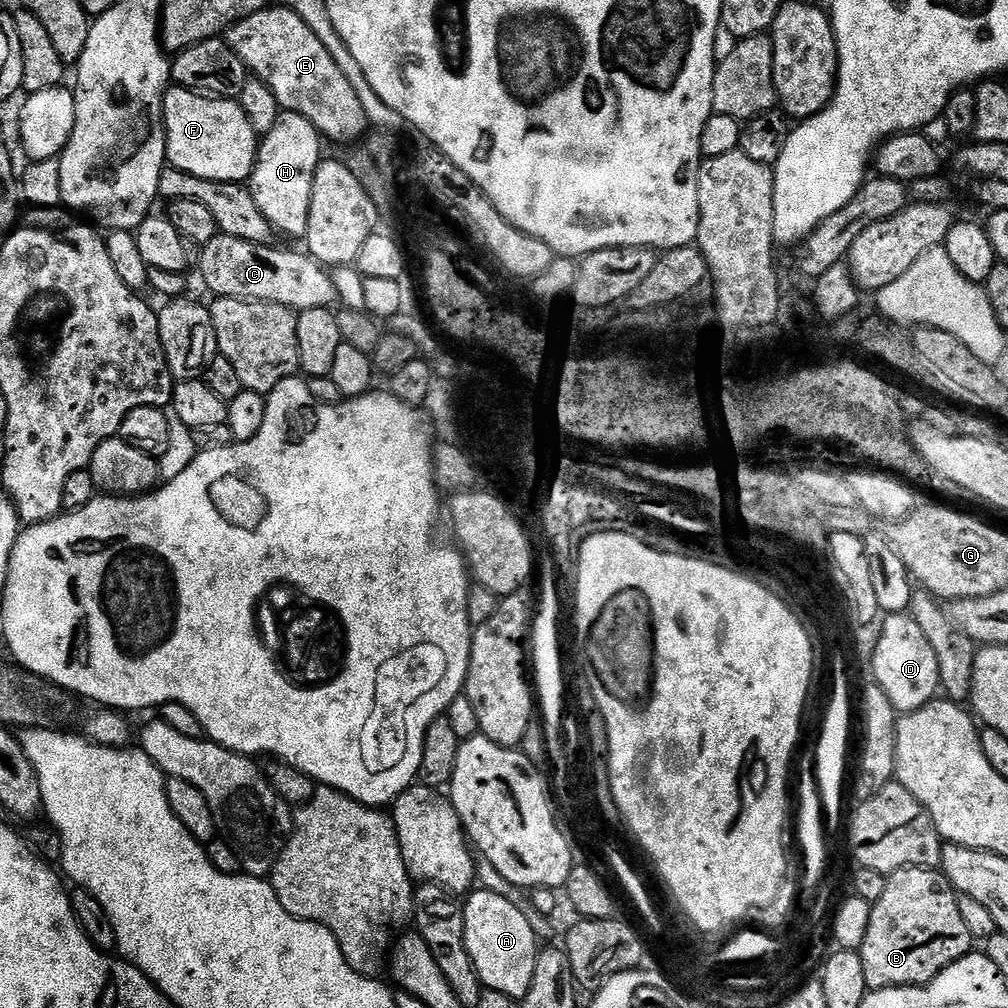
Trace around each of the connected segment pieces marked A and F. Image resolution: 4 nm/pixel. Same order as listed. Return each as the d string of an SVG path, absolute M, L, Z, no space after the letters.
M475 892L462 904L464 941L474 970L484 988L498 990L498 994L506 994L521 1001L526 990L530 990L530 978L534 978L538 955L536 932L528 921L529 913L524 913L514 901L507 900L496 892Z
M169 87L162 101L162 127L166 160L171 167L203 180L221 180L227 184L244 182L251 177L258 135L235 99Z

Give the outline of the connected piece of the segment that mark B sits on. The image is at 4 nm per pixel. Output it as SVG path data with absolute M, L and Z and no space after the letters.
M903 868L887 873L886 890L872 904L870 927L862 949L864 973L869 991L891 988L919 988L928 984L946 966L965 959L974 947L970 930L962 918L960 896L944 873L934 868Z

